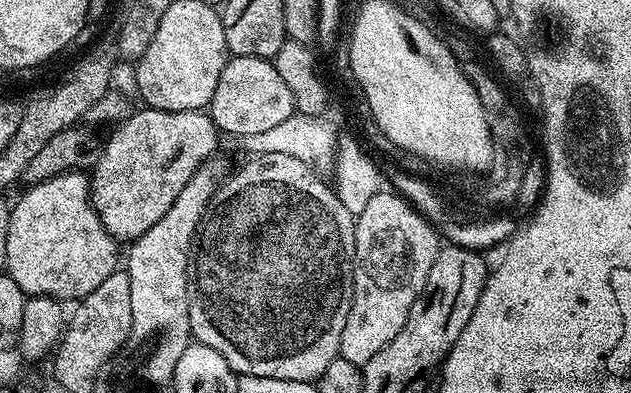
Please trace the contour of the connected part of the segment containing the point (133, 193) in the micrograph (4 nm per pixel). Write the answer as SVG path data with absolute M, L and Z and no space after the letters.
M141 109L113 127L112 137L103 141L98 162L90 169L92 207L102 226L118 242L131 242L146 234L174 206L174 198L194 178L194 170L213 159L218 137L216 124L207 111Z

